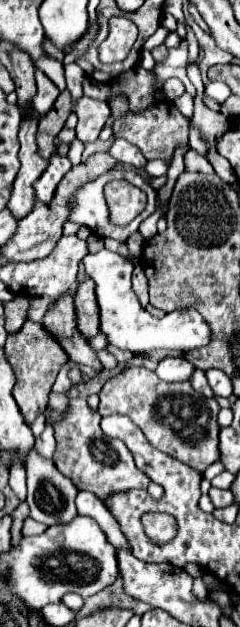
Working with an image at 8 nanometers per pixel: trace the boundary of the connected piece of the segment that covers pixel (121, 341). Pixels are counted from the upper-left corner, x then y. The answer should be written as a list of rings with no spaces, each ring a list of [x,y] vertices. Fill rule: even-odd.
[[[101,249],[99,253],[89,253],[83,259],[87,275],[95,281],[95,295],[99,303],[101,313],[101,333],[107,337],[107,343],[117,349],[127,349],[131,353],[141,353],[149,349],[161,349],[161,351],[191,351],[205,347],[211,339],[209,323],[205,323],[203,315],[195,309],[175,309],[173,313],[167,313],[163,319],[151,317],[137,301],[133,289],[131,289],[131,273],[135,263],[115,251]]]

